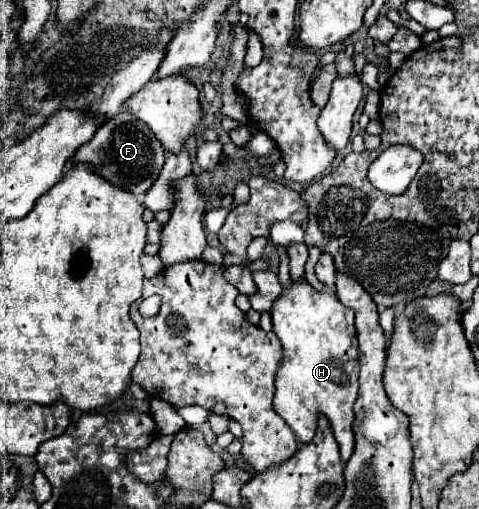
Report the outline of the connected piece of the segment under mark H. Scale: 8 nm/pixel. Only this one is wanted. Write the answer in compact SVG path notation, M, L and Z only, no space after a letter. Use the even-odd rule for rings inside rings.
M306 279L292 281L270 307L272 331L282 343L282 361L276 369L274 411L296 433L300 443L310 443L318 415L324 413L347 463L354 449L352 405L358 397L358 341L352 335L354 311L344 307L328 289L314 289ZM342 327L348 327L342 331Z

